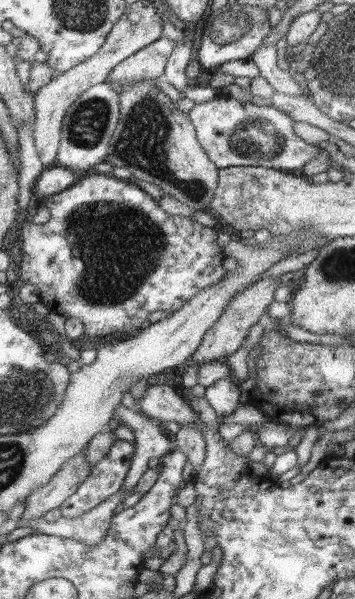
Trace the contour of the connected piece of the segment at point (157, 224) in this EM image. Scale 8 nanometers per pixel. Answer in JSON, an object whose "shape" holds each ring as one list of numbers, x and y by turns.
{"shape":[[110,174,90,175,78,179,78,181,60,193,47,196,41,202,42,205,47,206,50,210,50,219,46,223,38,225,34,225,31,222,22,228,23,256,20,263,21,278,19,283,34,284,38,288,40,302,43,302,50,312,80,319,84,324,85,334,89,338,104,338,108,337,108,335,116,335,116,337,122,337,122,335,134,336,142,329,142,323,148,319,150,313,154,313,154,311,178,311,183,305,186,305,193,299,197,293,200,293,209,285,218,284,218,281,226,276,227,272,223,264,226,255,217,242,219,226,207,227,196,222,193,218,170,214,160,207,158,202,153,197,150,197,148,193,142,191,137,185,129,184,127,180,116,179]]}

